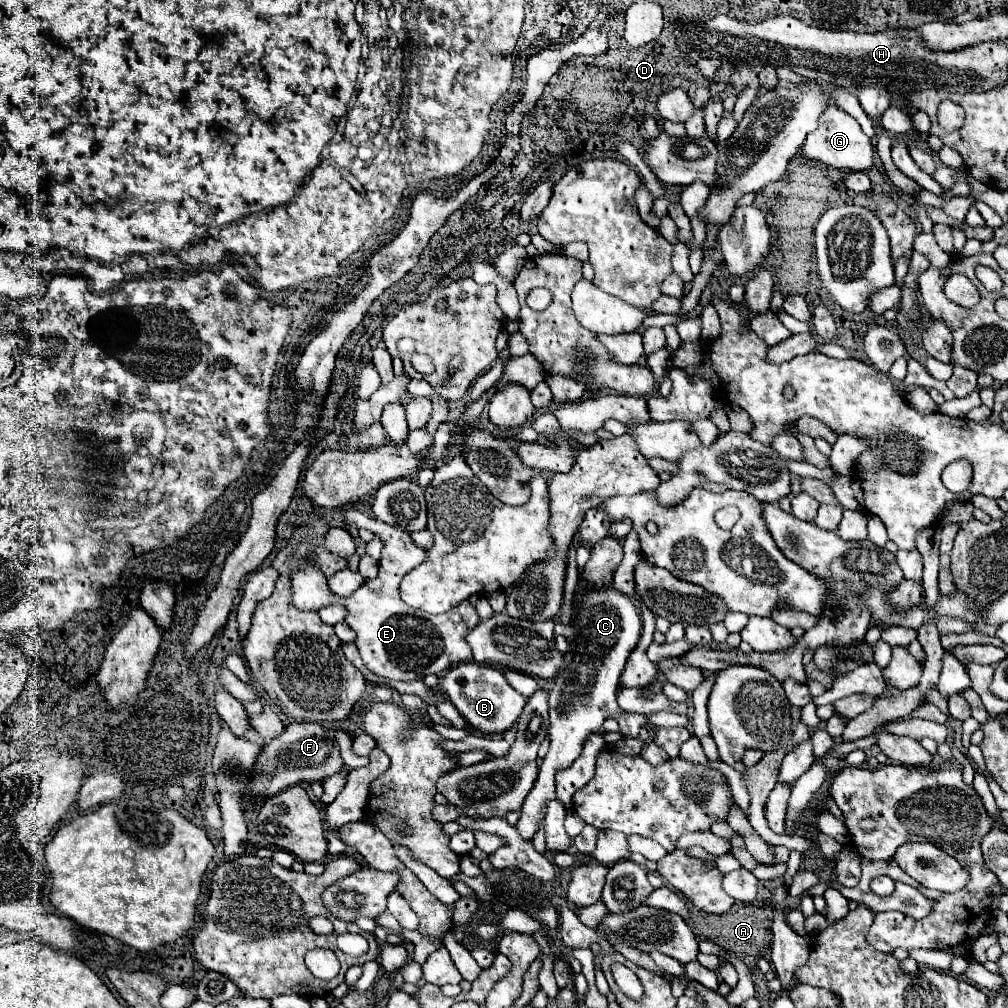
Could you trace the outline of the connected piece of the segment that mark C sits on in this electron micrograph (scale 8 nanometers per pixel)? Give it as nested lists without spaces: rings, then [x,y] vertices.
[[[607,584],[603,588],[577,592],[573,628],[577,630],[577,636],[569,642],[573,648],[571,664],[567,670],[559,672],[559,676],[555,678],[555,686],[549,692],[551,746],[547,756],[543,758],[543,766],[539,768],[541,774],[537,776],[533,790],[521,806],[521,818],[517,822],[517,832],[525,840],[533,840],[541,820],[545,818],[547,804],[557,798],[555,774],[575,762],[587,736],[601,730],[607,718],[621,716],[621,708],[617,706],[619,676],[629,654],[635,650],[641,638],[643,618],[627,594],[613,588],[613,584]]]

